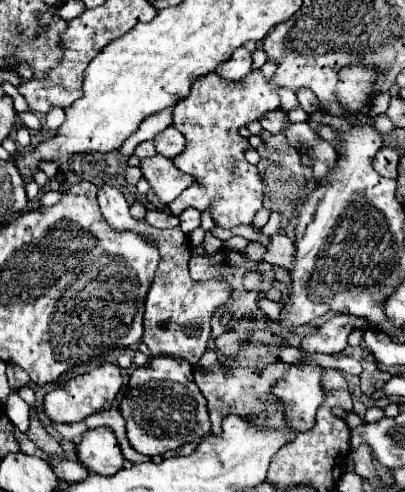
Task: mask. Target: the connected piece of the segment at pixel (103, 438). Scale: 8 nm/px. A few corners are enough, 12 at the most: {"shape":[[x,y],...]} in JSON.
{"shape":[[94,428],[76,446],[92,474],[114,476],[124,458],[112,430]]}

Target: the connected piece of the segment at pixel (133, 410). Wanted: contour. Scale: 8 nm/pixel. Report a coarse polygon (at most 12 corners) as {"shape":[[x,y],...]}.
{"shape":[[184,358],[136,368],[118,410],[150,458],[210,434]]}

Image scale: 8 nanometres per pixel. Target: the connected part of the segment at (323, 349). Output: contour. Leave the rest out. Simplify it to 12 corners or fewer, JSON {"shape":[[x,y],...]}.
{"shape":[[338,314],[300,340],[304,354],[338,354],[348,334],[368,330],[370,322]]}

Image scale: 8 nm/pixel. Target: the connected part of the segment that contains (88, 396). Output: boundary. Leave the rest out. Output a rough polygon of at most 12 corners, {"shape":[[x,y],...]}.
{"shape":[[114,364],[44,396],[52,422],[72,424],[112,408],[122,386]]}

